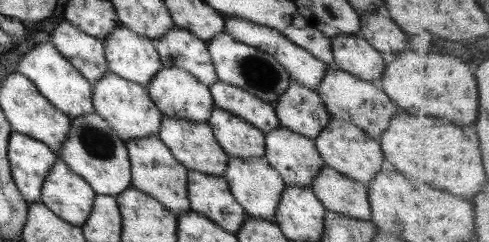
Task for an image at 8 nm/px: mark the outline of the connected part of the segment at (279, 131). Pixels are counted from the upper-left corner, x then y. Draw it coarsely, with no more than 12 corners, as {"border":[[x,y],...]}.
{"border":[[280,125],[263,158],[284,184],[310,187],[324,162],[311,139]]}

